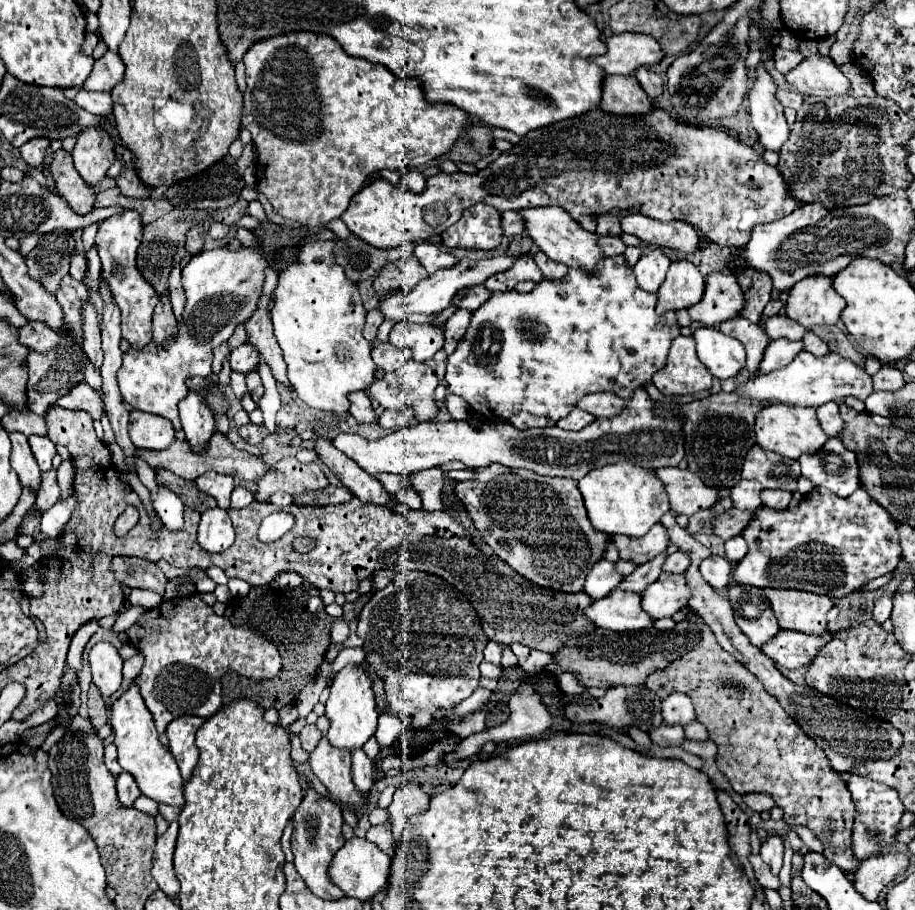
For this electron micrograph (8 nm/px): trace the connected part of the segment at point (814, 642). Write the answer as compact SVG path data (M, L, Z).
M779 630L771 642L767 642L761 650L779 666L785 668L801 668L809 664L825 642L831 642L833 632L825 632L821 636L815 634L797 634L791 630Z

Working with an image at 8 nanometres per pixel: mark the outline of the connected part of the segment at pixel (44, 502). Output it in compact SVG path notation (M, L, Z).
M51 468L41 474L41 490L37 492L37 506L41 510L49 510L59 498L59 486L57 486L57 472Z

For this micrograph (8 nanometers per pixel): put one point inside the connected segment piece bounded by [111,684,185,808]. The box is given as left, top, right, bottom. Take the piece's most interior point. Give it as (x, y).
(140, 753)

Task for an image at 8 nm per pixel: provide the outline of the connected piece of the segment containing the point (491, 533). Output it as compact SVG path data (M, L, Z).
M487 466L477 468L477 480L459 482L457 492L491 550L541 588L581 592L589 570L603 558L609 536L591 526L575 480Z

